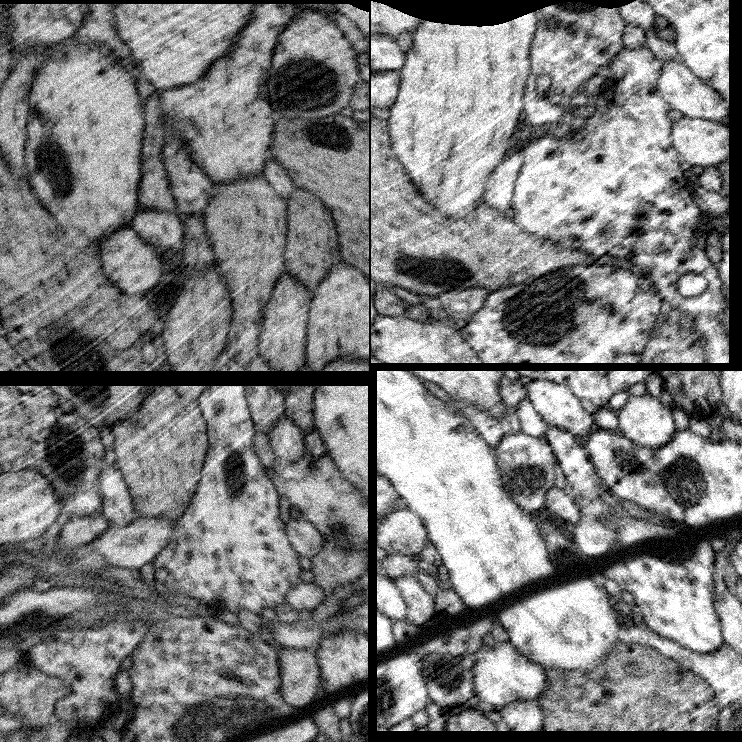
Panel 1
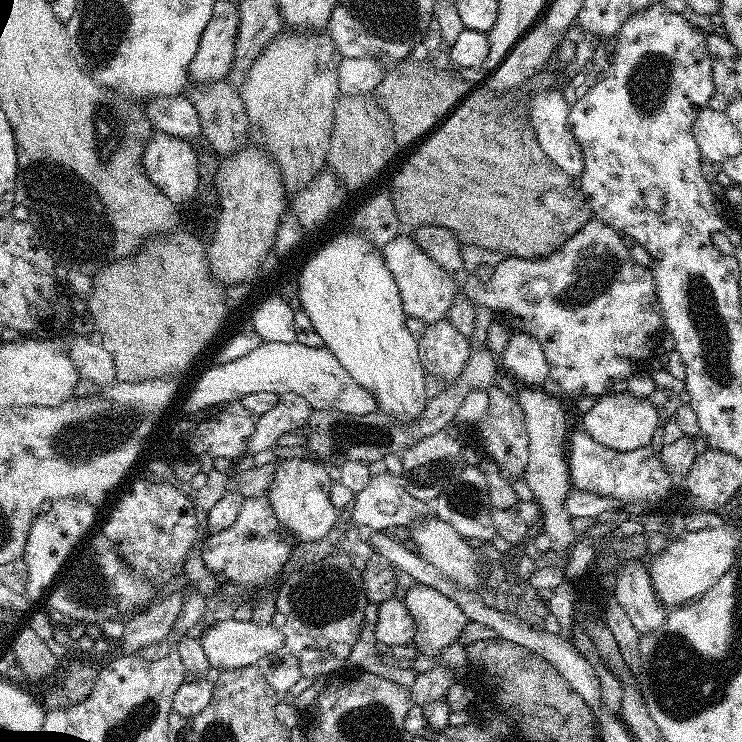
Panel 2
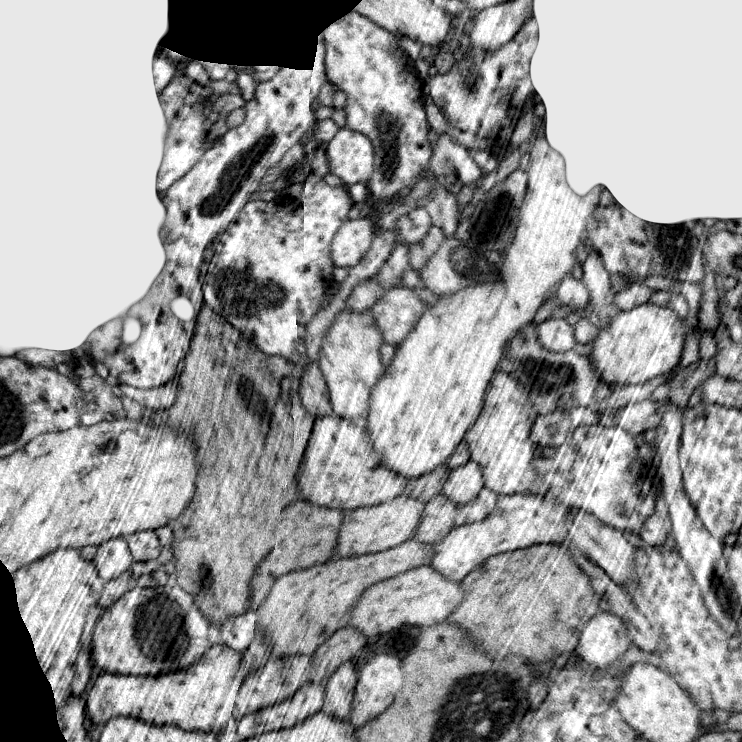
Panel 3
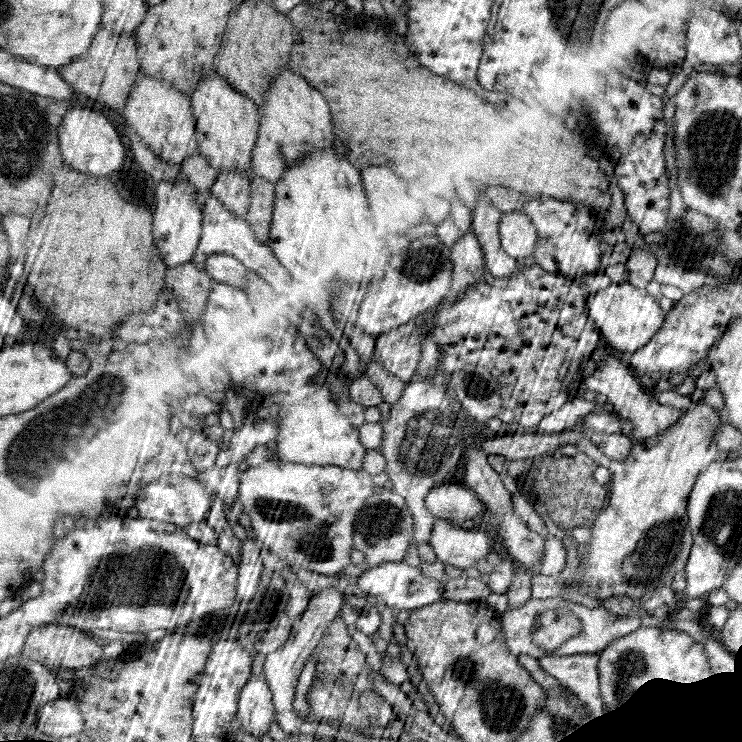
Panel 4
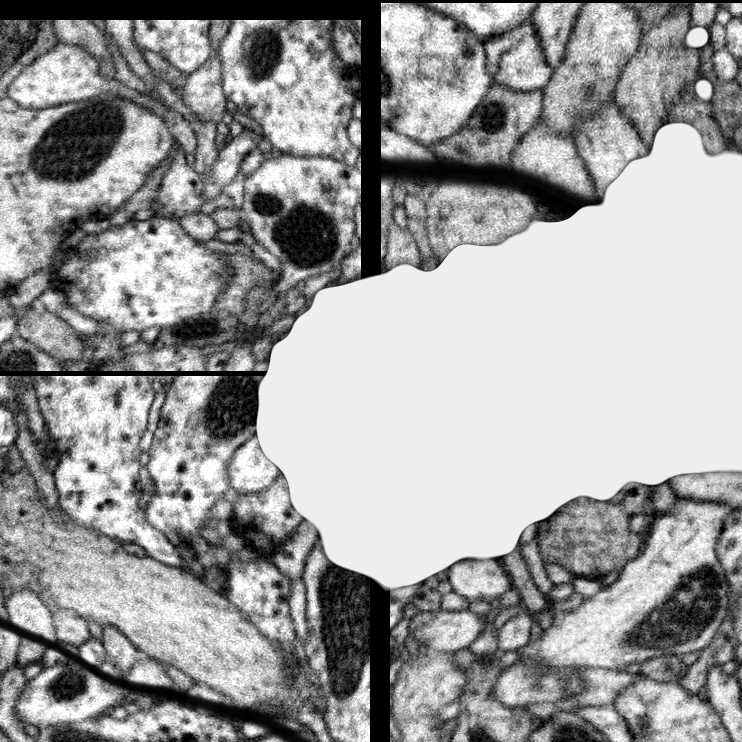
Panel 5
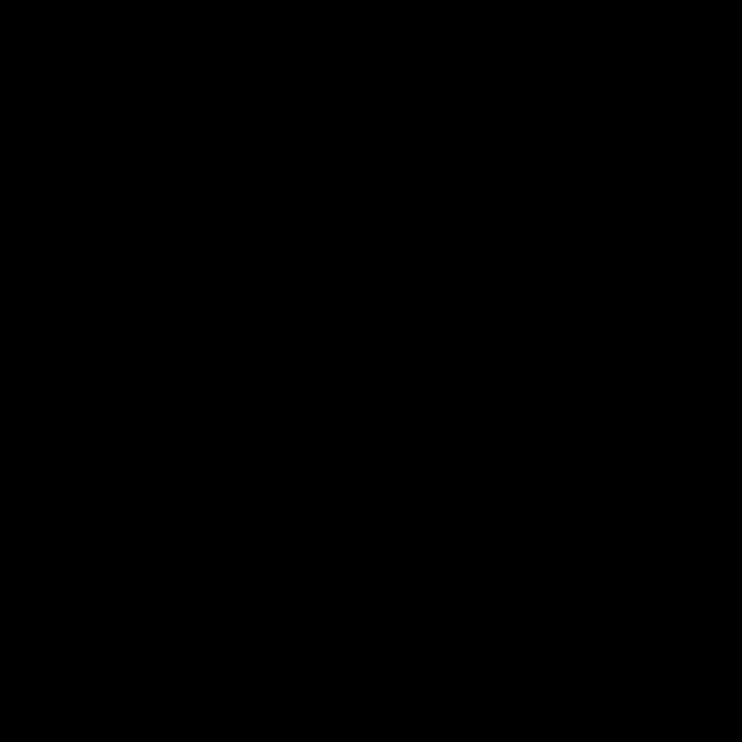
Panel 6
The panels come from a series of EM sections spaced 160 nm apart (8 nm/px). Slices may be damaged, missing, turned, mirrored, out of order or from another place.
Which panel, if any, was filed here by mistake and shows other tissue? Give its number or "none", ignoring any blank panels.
none

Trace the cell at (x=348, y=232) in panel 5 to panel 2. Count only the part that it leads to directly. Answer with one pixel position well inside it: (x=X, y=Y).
(x=254, y=550)

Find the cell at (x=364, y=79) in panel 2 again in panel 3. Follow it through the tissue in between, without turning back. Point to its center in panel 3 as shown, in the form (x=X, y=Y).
(x=240, y=630)

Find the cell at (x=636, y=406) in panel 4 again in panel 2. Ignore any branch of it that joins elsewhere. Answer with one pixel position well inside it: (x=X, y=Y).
(x=634, y=593)

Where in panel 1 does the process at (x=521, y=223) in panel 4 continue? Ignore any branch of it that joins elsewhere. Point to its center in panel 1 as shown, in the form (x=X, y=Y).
(x=558, y=406)

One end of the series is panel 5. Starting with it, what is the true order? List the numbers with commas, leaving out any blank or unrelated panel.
5, 4, 2, 3, 1

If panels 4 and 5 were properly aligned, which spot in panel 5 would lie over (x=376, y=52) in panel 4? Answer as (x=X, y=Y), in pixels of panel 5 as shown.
(x=30, y=496)

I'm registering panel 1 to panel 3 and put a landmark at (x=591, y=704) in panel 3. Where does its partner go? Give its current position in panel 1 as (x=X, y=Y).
(x=58, y=441)

